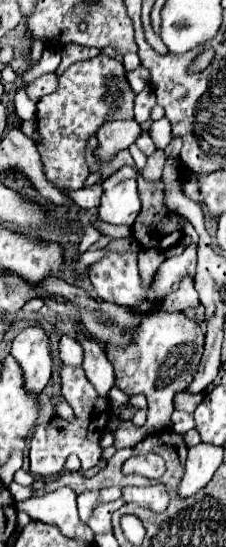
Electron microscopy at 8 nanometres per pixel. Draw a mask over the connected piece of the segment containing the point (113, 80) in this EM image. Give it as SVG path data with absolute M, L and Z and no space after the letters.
M104 53L90 61L80 61L70 65L58 79L58 89L38 101L38 149L44 163L46 179L60 191L74 191L84 185L90 175L86 165L86 145L88 139L98 133L106 121L132 119L134 117L134 97L126 69L120 59L108 57Z

